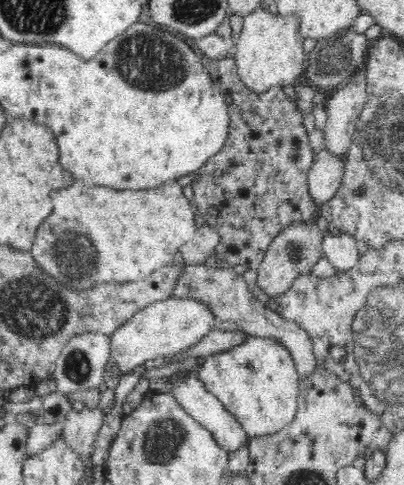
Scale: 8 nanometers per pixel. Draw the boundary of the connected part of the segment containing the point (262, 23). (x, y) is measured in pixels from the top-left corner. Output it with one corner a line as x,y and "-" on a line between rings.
259,6
252,14
243,18
243,28
231,51
239,76
252,91
264,92
269,88
290,84
304,72
306,54
304,37
300,29
300,15
290,13
280,16
268,11
266,6

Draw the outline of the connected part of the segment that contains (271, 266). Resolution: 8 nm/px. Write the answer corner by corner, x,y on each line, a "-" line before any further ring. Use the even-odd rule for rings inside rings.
311,222
287,226
269,244
265,257
257,268
258,276
256,283
269,296
278,296
278,294
286,292
290,288
292,280
298,274
312,271
313,264
323,255
321,244
324,237
324,232

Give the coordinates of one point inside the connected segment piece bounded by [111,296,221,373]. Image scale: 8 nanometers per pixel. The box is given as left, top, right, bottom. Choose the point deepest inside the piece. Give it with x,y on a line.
164,327

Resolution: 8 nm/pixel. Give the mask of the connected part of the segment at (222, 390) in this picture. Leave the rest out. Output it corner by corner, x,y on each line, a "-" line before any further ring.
247,335
242,344
205,357
205,363
198,372
200,379
206,383
206,389
224,404
240,423
245,435
250,438
278,433
295,418
298,409
299,381
302,378
295,368
291,352
273,336

